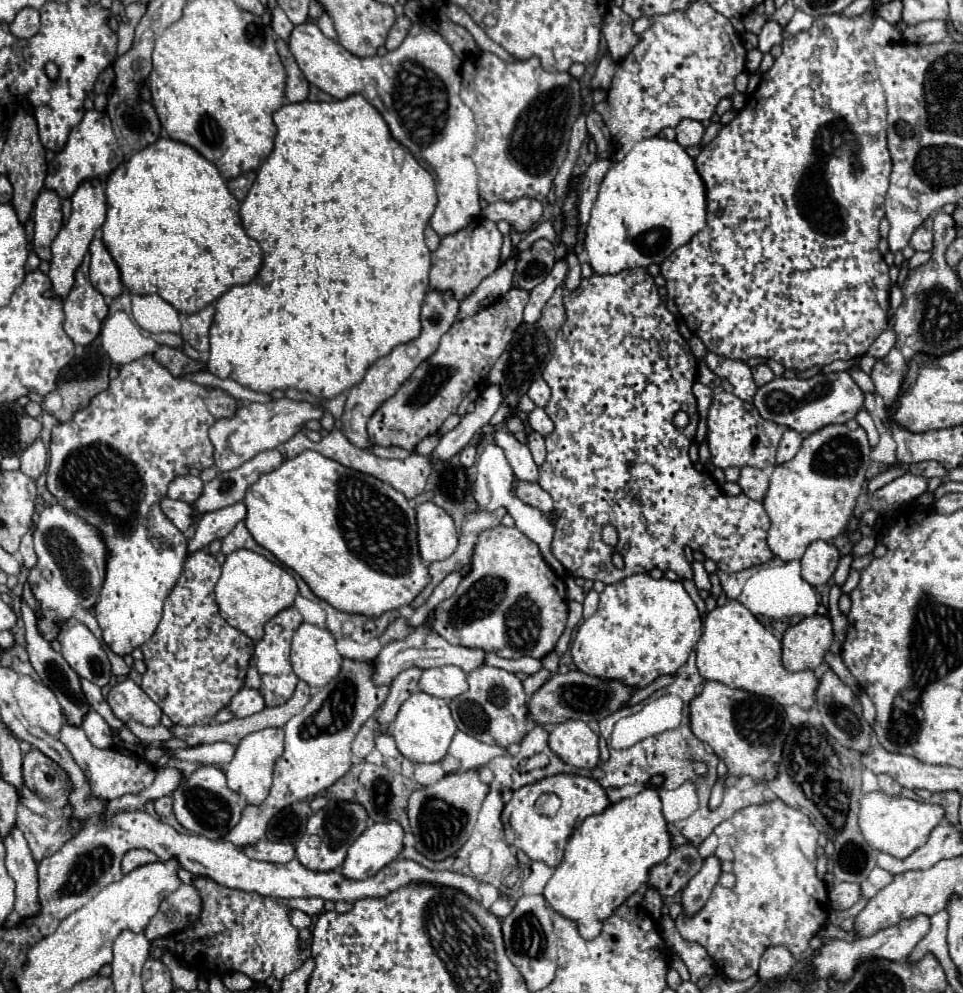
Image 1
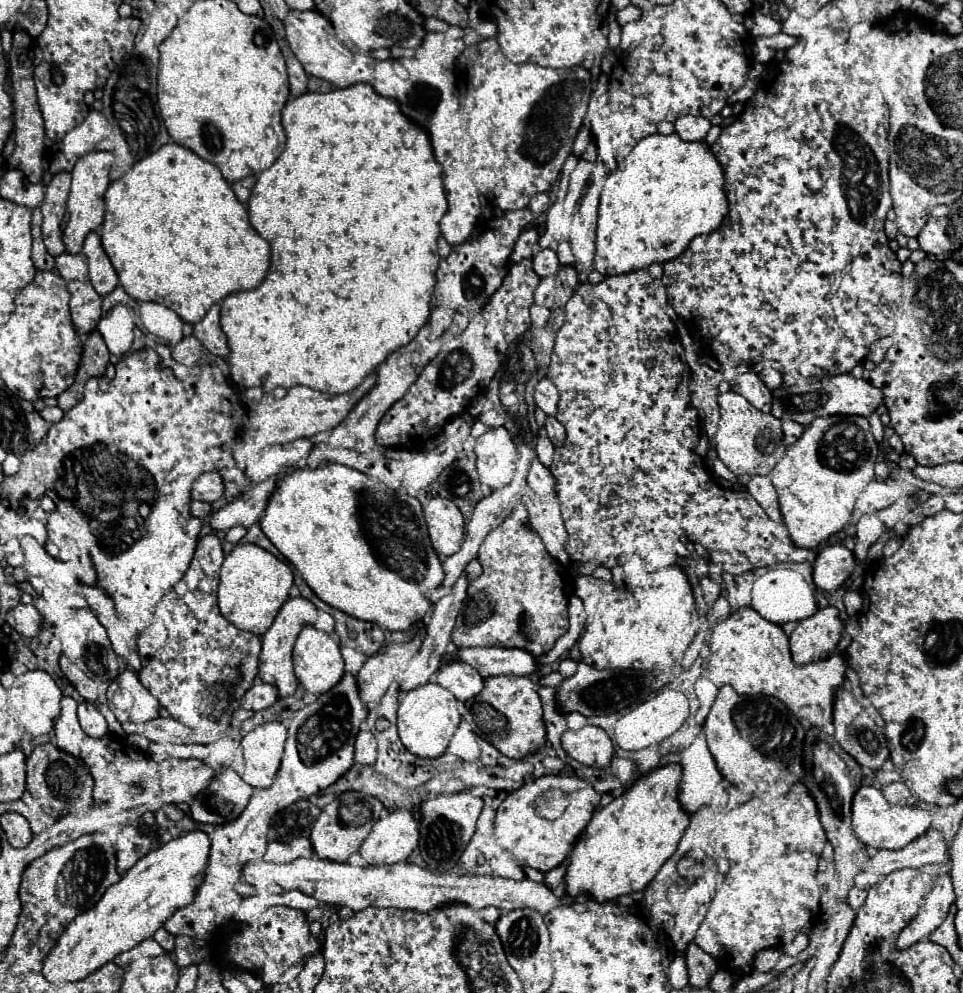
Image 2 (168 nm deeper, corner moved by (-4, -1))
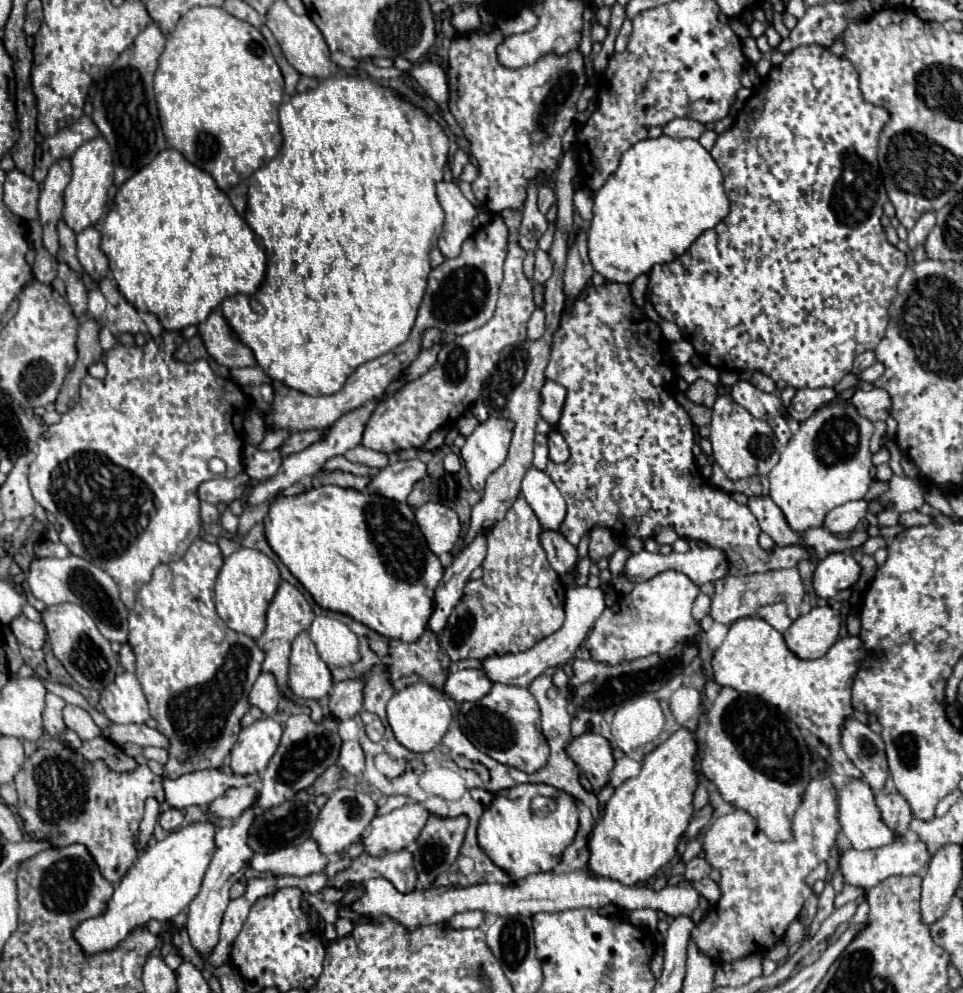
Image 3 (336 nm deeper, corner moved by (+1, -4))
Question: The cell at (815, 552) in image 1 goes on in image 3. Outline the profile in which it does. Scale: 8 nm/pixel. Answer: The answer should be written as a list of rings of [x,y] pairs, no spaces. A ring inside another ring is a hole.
[[[850,551],[830,553],[814,571],[814,589],[818,597],[832,599],[838,591],[850,589],[860,579],[860,565]]]

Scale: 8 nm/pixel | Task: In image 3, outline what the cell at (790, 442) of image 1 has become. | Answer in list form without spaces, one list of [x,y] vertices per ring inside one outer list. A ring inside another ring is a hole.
[[[782,415],[774,417],[774,433],[776,433],[776,437],[778,437],[778,441],[780,441],[782,445],[786,445],[788,439],[792,437],[792,433],[790,433],[790,429],[788,429],[788,423],[786,423],[786,419],[784,419]]]

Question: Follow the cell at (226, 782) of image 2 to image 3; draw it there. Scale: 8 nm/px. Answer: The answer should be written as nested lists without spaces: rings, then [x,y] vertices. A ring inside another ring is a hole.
[[[246,785],[246,787],[238,787],[238,789],[228,789],[222,797],[218,797],[212,805],[210,811],[214,813],[214,817],[218,819],[226,819],[226,821],[234,821],[238,819],[246,809],[250,809],[256,803],[258,797],[258,789]]]

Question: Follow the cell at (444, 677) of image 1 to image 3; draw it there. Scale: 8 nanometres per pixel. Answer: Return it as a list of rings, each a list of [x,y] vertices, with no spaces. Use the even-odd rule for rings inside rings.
[[[482,669],[452,671],[444,685],[444,693],[456,703],[480,701],[490,689],[492,689],[492,681],[486,677]]]

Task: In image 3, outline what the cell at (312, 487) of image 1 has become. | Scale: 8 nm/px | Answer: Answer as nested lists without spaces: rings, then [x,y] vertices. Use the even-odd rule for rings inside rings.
[[[324,485],[302,495],[276,497],[268,519],[266,539],[270,547],[320,607],[346,613],[376,633],[404,643],[416,641],[426,631],[434,609],[434,589],[444,575],[444,567],[434,553],[428,553],[410,505],[376,493]]]

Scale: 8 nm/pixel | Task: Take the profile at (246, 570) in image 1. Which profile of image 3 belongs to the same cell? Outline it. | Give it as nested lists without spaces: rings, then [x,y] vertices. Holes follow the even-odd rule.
[[[246,547],[236,549],[230,557],[224,559],[224,565],[218,573],[218,581],[216,581],[218,615],[224,619],[224,623],[230,629],[244,633],[252,639],[258,639],[264,631],[266,609],[278,589],[278,581],[280,581],[280,571],[270,557],[266,557],[258,549],[246,549]]]

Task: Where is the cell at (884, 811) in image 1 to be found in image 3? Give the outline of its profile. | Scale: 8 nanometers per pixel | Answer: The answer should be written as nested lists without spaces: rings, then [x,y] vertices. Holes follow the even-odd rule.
[[[850,779],[848,783],[844,783],[844,787],[838,791],[838,813],[840,813],[840,827],[842,833],[846,835],[846,839],[852,843],[854,849],[878,849],[884,845],[894,843],[894,833],[890,833],[890,829],[886,829],[876,801],[874,801],[874,793],[870,789],[870,785],[866,785],[864,779]]]

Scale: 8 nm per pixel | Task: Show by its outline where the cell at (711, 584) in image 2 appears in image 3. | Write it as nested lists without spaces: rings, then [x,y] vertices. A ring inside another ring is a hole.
[[[700,593],[700,595],[696,597],[696,601],[694,601],[692,615],[694,615],[696,621],[700,621],[700,619],[702,619],[704,615],[708,615],[708,613],[710,613],[710,597],[704,595],[704,593]]]

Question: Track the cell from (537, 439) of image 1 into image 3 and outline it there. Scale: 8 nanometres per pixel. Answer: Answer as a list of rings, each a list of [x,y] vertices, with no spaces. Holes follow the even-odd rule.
[[[546,441],[542,443],[536,443],[534,445],[534,467],[536,469],[546,469],[546,463],[548,463],[548,445]]]

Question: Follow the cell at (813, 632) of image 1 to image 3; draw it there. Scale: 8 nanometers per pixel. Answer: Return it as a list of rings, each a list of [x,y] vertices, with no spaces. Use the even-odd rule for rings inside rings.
[[[830,605],[824,607],[814,607],[810,613],[800,615],[790,629],[784,633],[786,645],[790,647],[790,651],[794,651],[798,657],[802,659],[818,659],[822,655],[828,653],[828,649],[836,643],[838,633],[840,633],[840,613],[836,609],[832,609]]]

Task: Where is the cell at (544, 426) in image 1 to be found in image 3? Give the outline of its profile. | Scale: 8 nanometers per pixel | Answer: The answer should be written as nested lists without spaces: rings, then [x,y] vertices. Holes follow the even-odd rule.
[[[552,431],[548,435],[548,447],[550,447],[550,459],[554,463],[564,463],[568,457],[570,457],[570,451],[568,451],[568,445],[564,441],[564,437],[558,433],[558,431]]]

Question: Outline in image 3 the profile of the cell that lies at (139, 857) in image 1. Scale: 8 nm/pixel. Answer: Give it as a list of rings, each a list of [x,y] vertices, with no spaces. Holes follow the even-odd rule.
[[[68,747],[60,751],[52,751],[52,749],[34,751],[16,773],[14,785],[18,791],[16,807],[18,807],[18,815],[22,817],[26,835],[34,841],[48,841],[52,847],[68,847],[74,843],[84,845],[88,853],[94,857],[100,875],[112,885],[120,883],[120,879],[128,873],[134,859],[138,857],[134,843],[136,843],[138,825],[144,817],[146,799],[154,797],[158,803],[164,803],[162,777],[154,775],[148,769],[148,765],[140,765],[132,771],[116,773],[102,759],[86,761],[78,751],[72,751]]]

